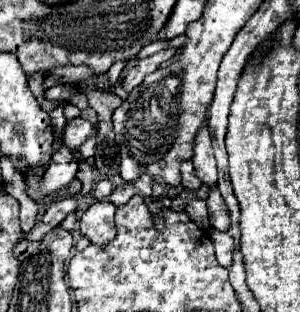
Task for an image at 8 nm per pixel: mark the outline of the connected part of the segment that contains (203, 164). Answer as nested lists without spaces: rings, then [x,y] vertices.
[[[203,126],[199,130],[199,136],[195,140],[195,156],[193,156],[193,166],[197,176],[209,186],[215,188],[217,186],[217,162],[213,156],[213,148],[211,148],[211,138],[209,138],[209,130],[207,126]]]

